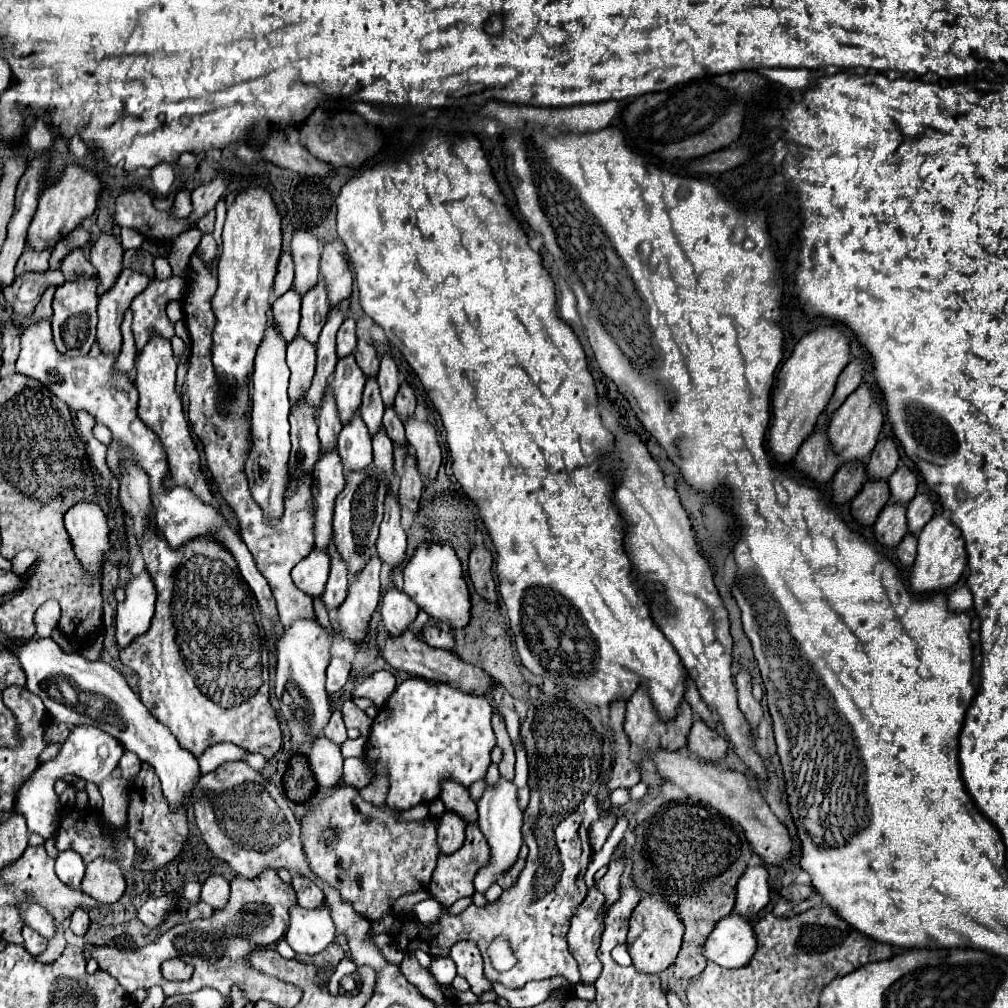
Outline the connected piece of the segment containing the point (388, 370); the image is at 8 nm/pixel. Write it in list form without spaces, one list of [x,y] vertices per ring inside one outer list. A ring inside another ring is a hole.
[[[384,353],[380,361],[380,371],[378,371],[378,385],[382,391],[382,399],[386,405],[394,403],[394,395],[398,391],[398,367],[392,359],[392,355]]]

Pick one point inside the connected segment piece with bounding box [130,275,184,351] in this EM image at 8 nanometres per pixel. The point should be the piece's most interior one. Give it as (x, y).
(149, 308)

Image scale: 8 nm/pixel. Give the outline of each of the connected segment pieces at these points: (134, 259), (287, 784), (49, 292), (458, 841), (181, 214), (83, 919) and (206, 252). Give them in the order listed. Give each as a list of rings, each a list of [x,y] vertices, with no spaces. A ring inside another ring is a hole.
[[[128,249],[128,251],[124,251],[124,257],[122,257],[124,267],[146,273],[150,279],[154,279],[154,265],[152,263],[154,263],[154,255],[144,249]]]
[[[294,755],[290,759],[290,765],[284,773],[284,789],[286,795],[296,803],[306,801],[316,791],[316,781],[310,775],[308,759],[304,755]]]
[[[48,287],[46,291],[44,291],[44,295],[42,295],[42,299],[40,299],[40,303],[36,305],[36,315],[38,317],[50,317],[52,315],[52,299],[54,299],[54,291],[56,291],[56,287]]]
[[[444,811],[444,815],[438,819],[438,845],[442,853],[454,853],[464,843],[464,827],[466,821],[458,813]]]
[[[180,191],[174,200],[172,214],[178,218],[186,218],[193,211],[191,203],[191,191]]]
[[[76,909],[70,917],[70,931],[76,935],[84,935],[88,929],[88,911],[86,909]]]
[[[206,233],[200,241],[200,245],[196,247],[196,253],[200,255],[202,261],[212,261],[216,257],[216,251],[218,251],[218,245],[214,241],[214,235],[212,233]]]

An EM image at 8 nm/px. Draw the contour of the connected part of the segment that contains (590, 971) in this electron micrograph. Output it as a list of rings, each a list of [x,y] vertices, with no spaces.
[[[594,885],[570,919],[568,945],[570,953],[580,965],[580,975],[584,983],[594,983],[602,971],[600,959],[596,957],[600,947],[600,935],[604,929],[602,905],[604,895]]]

